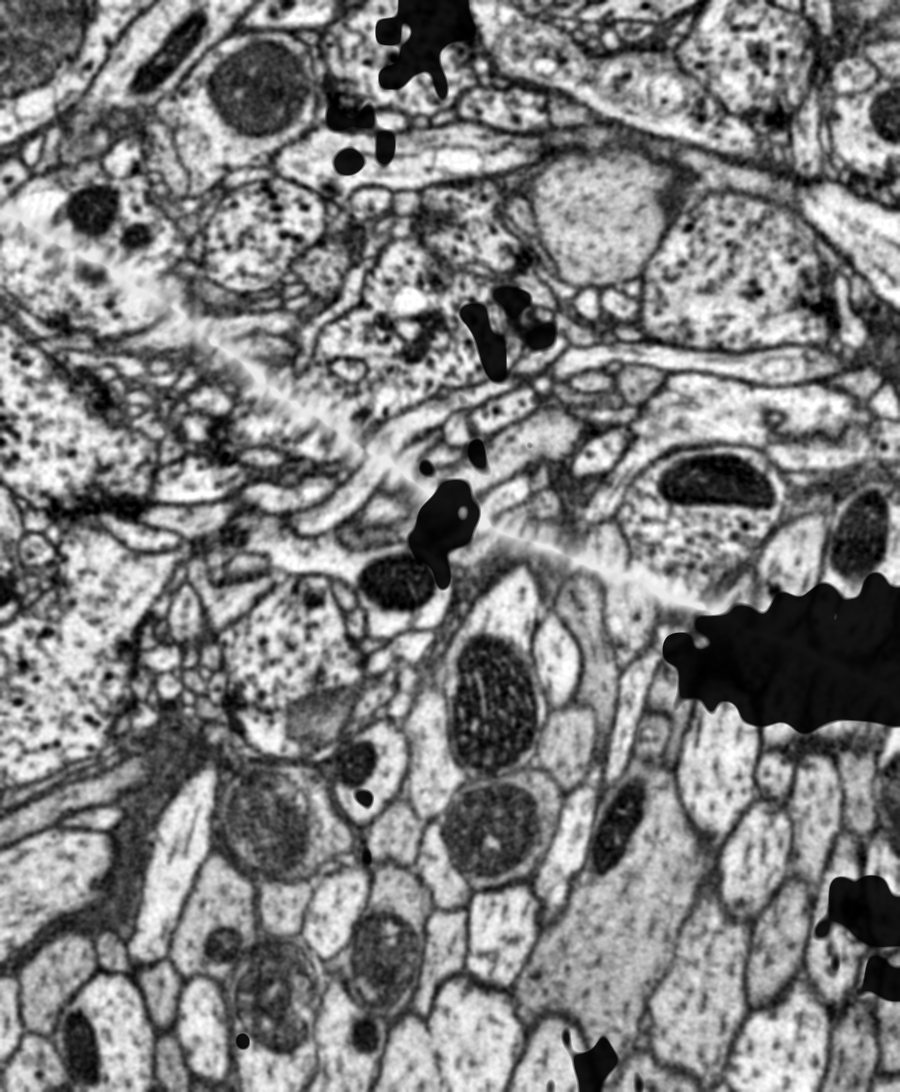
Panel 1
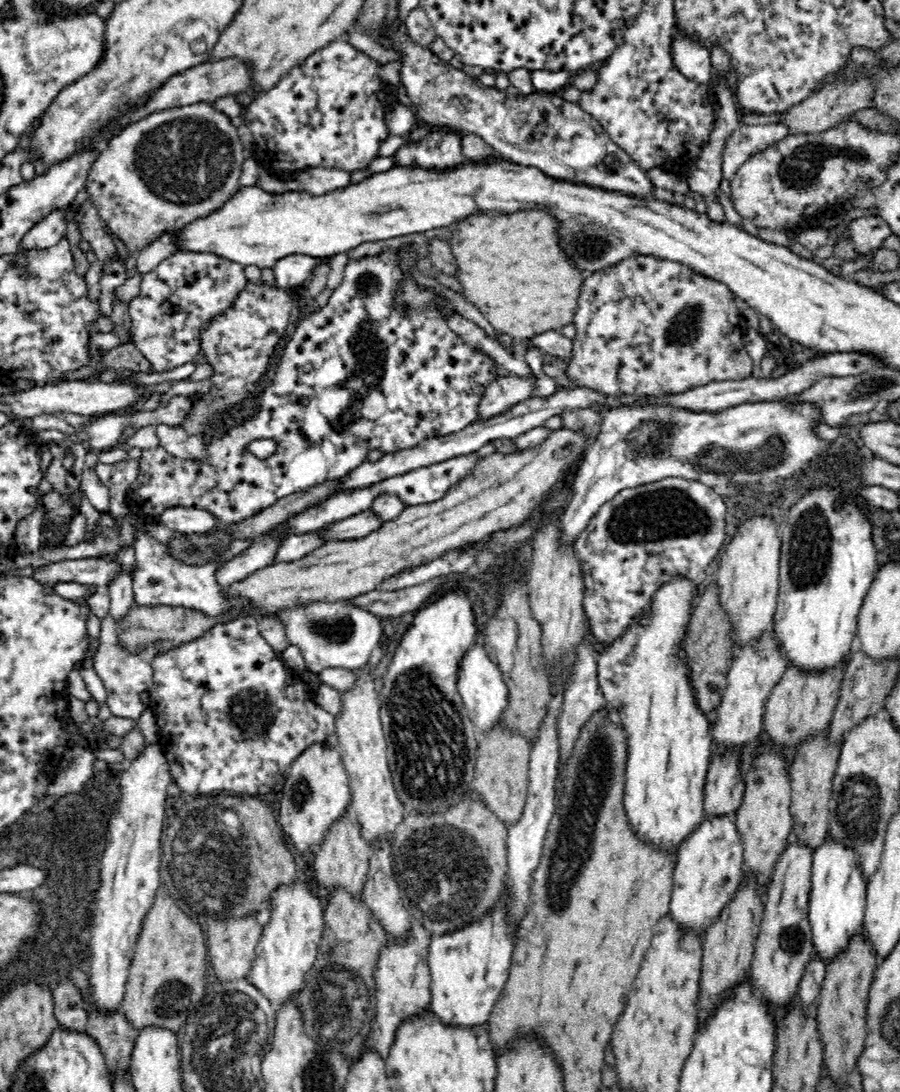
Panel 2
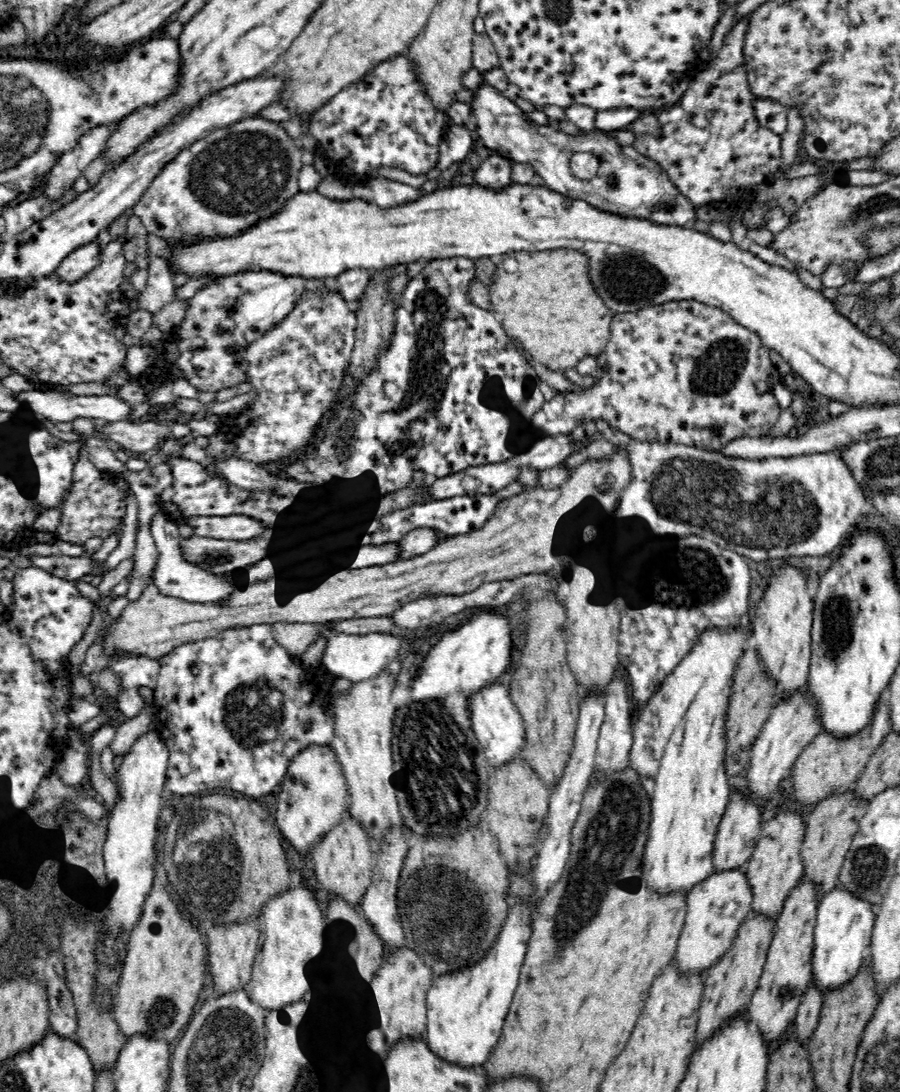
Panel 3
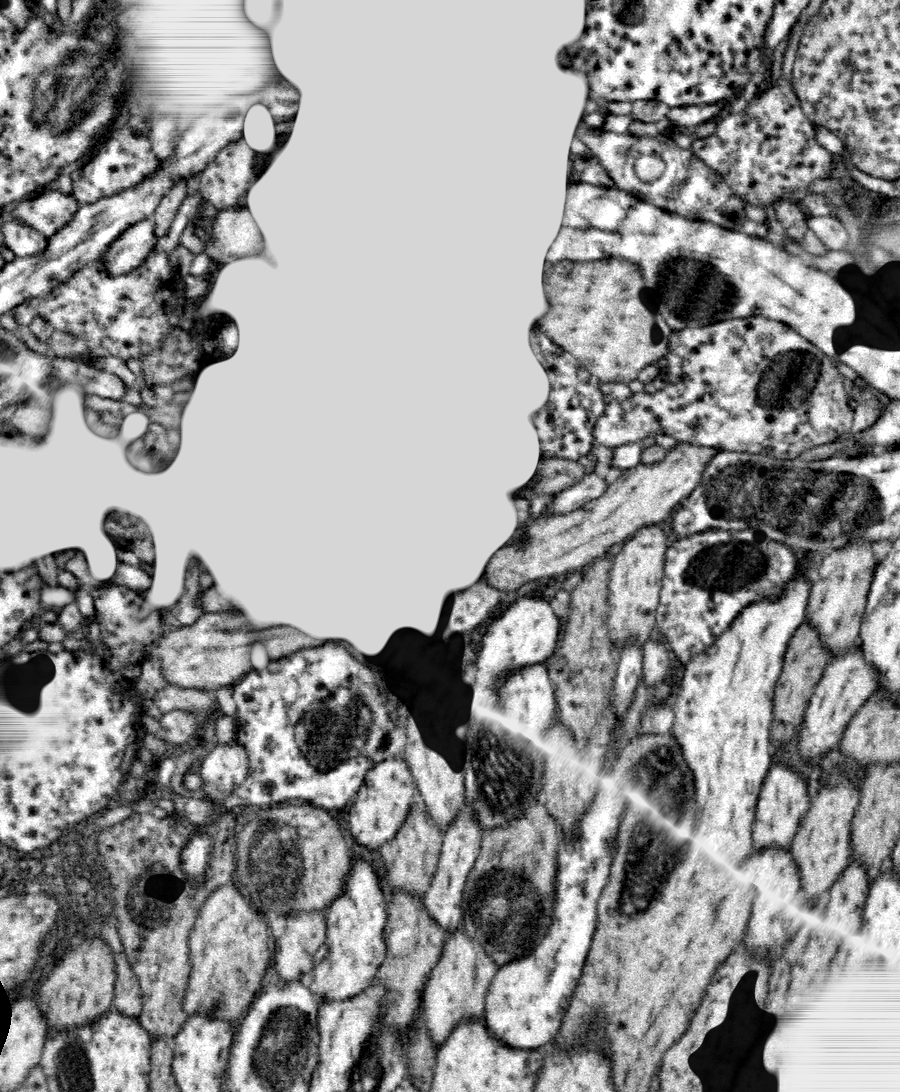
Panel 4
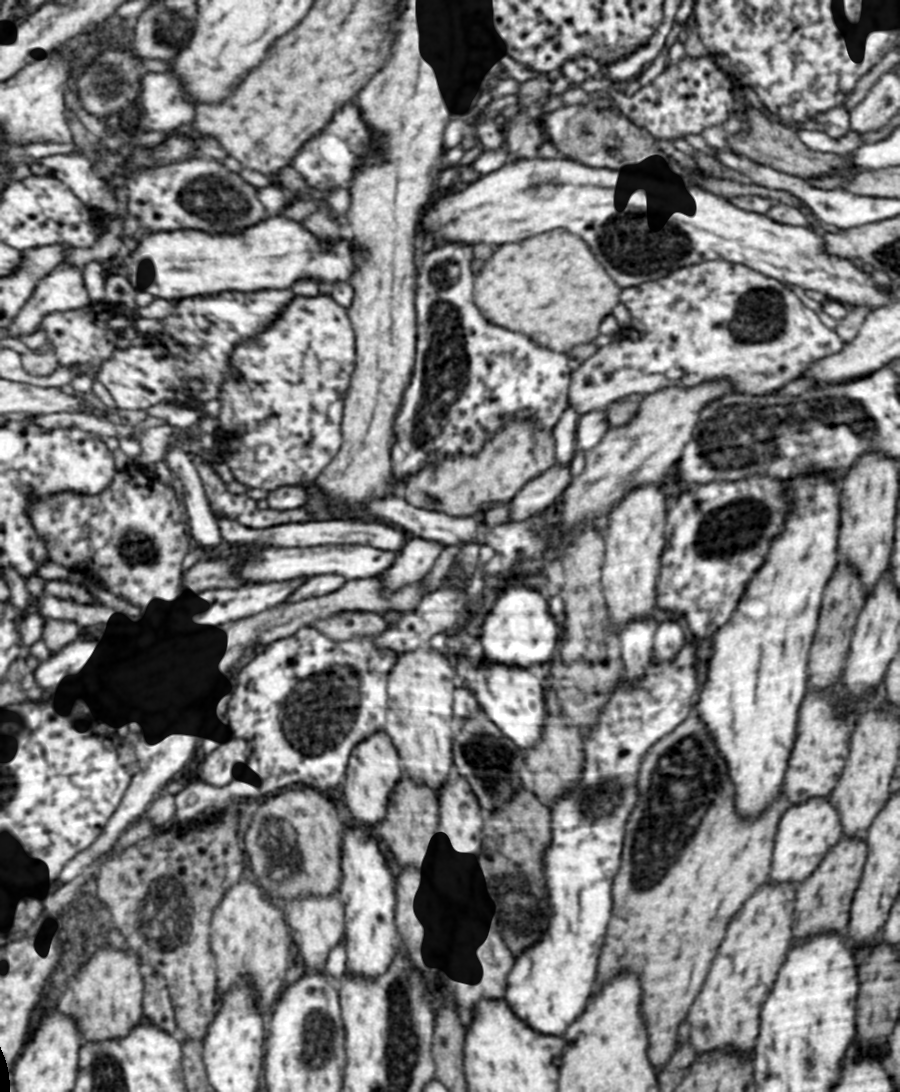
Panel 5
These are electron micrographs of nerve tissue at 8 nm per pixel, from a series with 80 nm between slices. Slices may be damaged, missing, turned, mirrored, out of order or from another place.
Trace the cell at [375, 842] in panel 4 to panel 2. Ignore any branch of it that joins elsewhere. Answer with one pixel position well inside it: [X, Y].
[316, 792]

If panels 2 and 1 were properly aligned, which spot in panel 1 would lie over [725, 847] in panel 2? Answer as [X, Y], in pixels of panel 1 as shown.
[776, 816]

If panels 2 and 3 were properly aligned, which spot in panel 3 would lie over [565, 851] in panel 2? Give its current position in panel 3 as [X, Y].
[571, 914]

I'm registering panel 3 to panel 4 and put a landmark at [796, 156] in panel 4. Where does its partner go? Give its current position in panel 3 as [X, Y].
[739, 142]

